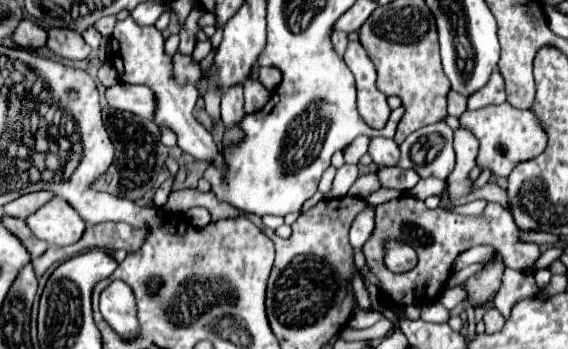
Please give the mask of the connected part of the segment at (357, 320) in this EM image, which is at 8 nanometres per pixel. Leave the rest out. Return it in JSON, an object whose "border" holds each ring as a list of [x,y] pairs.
{"border":[[[355,306],[353,314],[351,314],[351,320],[349,320],[349,326],[353,326],[353,328],[369,328],[369,326],[373,326],[375,322],[379,322],[381,318],[383,318],[383,314],[377,312],[377,310],[365,314],[365,312],[359,310],[359,306]]]}

